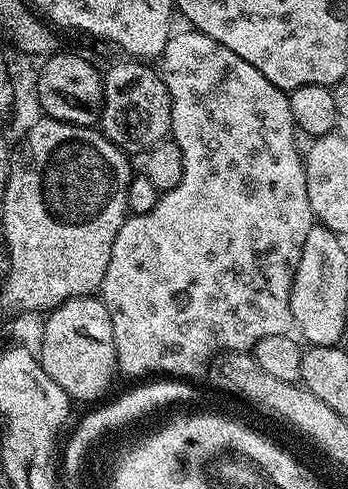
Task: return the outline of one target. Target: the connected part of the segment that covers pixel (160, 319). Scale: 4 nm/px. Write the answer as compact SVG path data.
M194 28L186 29L181 31L180 34L179 31L172 33L165 44L162 54L157 59L159 77L162 78L165 88L171 97L171 128L169 134L170 137L174 138L177 148L181 148L181 160L185 160L185 172L181 172L181 184L177 184L177 188L160 193L157 204L148 214L131 214L123 219L121 232L117 232L117 240L113 240L113 256L109 256L109 268L105 272L105 280L101 287L101 297L107 306L109 320L113 320L113 340L115 341L115 351L117 352L115 364L118 373L120 375L128 374L129 377L133 378L131 380L143 380L148 376L170 376L172 379L198 380L197 378L206 372L207 365L211 361L214 363L217 356L222 355L224 352L251 352L254 351L255 346L265 336L291 334L293 330L291 289L293 288L295 273L297 272L297 264L301 260L301 248L305 248L305 236L309 236L311 227L316 225L317 222L315 214L310 208L309 194L306 192L306 172L304 170L304 159L301 157L301 146L299 148L298 144L295 143L297 127L291 115L291 100L288 91L277 88L272 82L265 80L265 76L261 76L261 72L257 72L257 68L253 68L253 64L241 60L241 56L237 56L237 52L229 52L229 48L225 48L225 44L217 44L217 40L205 36L200 30Z

